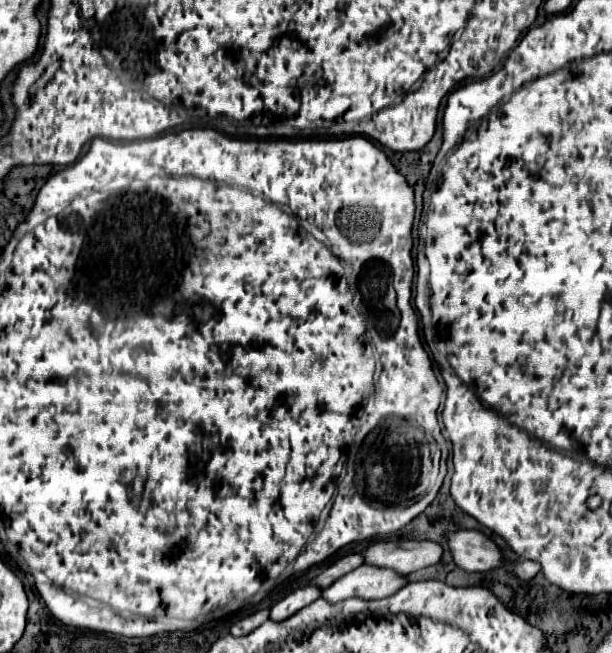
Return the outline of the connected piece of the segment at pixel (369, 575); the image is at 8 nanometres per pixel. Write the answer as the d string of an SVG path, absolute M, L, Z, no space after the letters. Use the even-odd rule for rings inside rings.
M362 564L356 570L338 578L332 586L324 588L322 598L328 600L330 604L338 604L348 598L362 598L362 600L386 598L398 592L404 584L406 578L392 570Z

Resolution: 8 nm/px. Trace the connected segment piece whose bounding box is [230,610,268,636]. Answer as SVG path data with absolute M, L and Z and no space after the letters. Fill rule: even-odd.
M260 610L260 612L254 612L250 616L244 616L240 618L238 622L234 622L230 627L230 634L232 636L246 636L250 634L252 630L256 630L262 622L268 620L268 610Z

